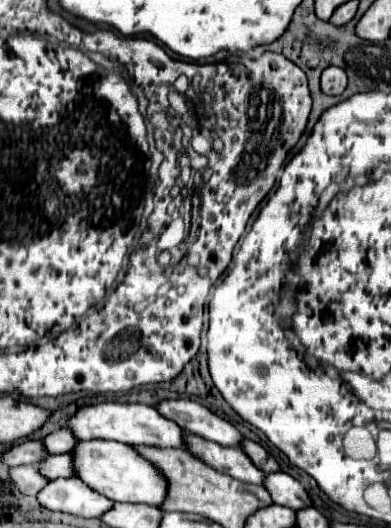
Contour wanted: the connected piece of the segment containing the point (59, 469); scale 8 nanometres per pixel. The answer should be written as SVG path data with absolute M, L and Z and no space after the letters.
M71 453L63 455L49 455L41 463L41 473L47 479L59 479L59 477L75 477L75 463Z

